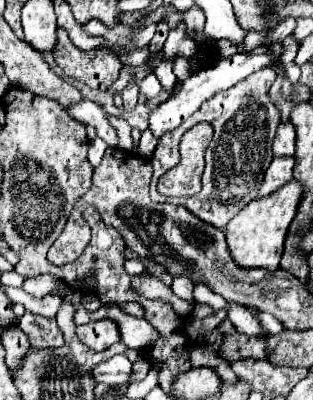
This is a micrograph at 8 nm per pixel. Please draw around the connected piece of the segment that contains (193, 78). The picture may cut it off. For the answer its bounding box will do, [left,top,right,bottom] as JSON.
[150,41,284,139]

